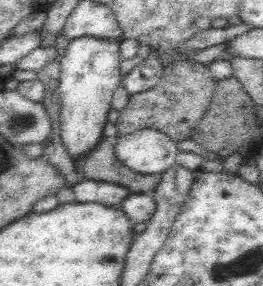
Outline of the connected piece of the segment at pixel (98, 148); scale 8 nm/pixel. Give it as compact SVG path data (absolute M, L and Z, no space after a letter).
M102 136L98 144L76 159L74 168L83 179L123 186L130 193L151 194L162 176L136 174L120 163L114 150L114 140Z

